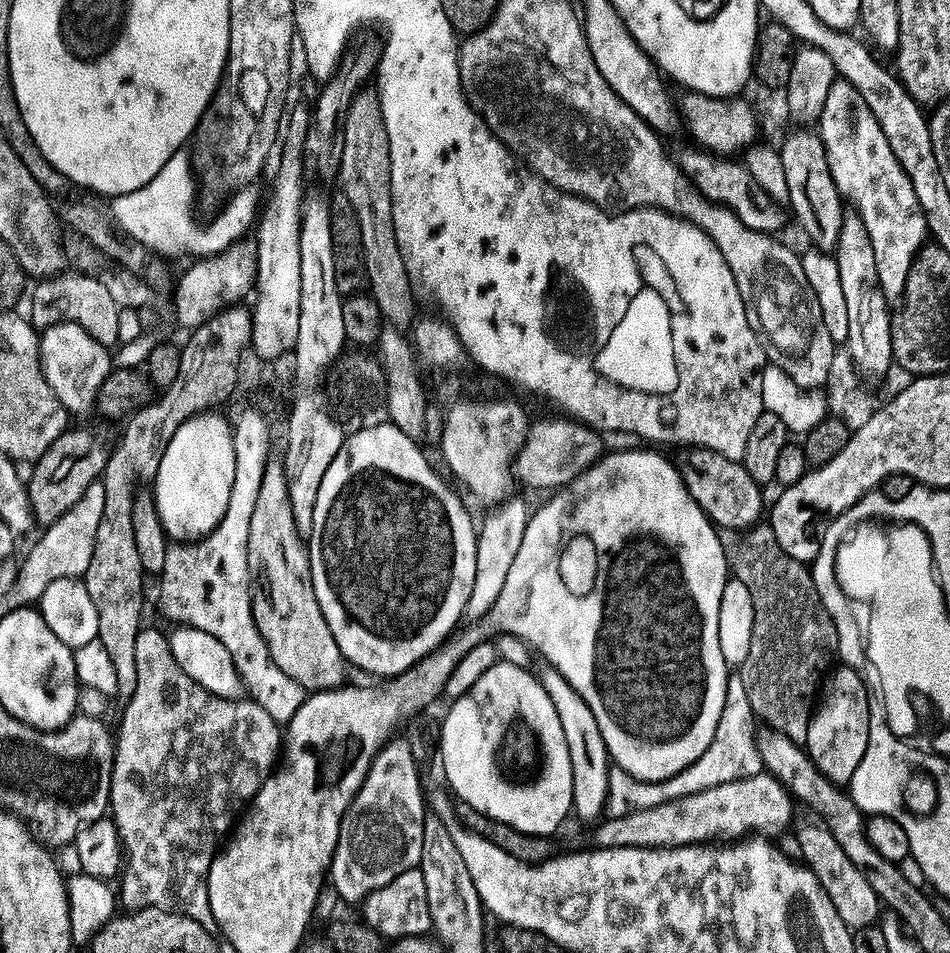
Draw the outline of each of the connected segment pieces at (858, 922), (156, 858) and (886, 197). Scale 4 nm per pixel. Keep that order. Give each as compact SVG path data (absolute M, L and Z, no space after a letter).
M820 822L813 823L802 825L796 832L796 844L804 855L803 863L816 875L834 910L838 910L838 918L842 918L849 929L869 927L881 915L882 905L879 898L874 894L870 882L866 882L864 872L858 870L858 866L854 866L854 862L850 862L846 854L842 854L842 846L834 842L828 827Z
M141 627L135 633L133 642L136 680L130 685L132 697L129 698L128 705L125 706L124 713L120 716L120 733L117 731L114 736L110 819L116 826L122 845L122 871L118 876L118 881L120 880L118 900L123 907L125 904L125 909L128 910L166 908L173 912L181 912L184 916L189 916L194 922L198 922L198 926L202 926L202 930L215 933L217 931L216 919L210 910L210 898L208 897L208 867L212 865L212 857L216 855L222 837L233 827L232 811L239 804L241 806L247 805L252 797L256 795L256 791L259 790L264 777L273 771L274 761L282 748L282 732L274 718L262 706L256 704L253 699L215 696L202 686L198 686L194 682L194 678L187 676L174 662L174 658L170 654L167 635L163 631L160 633L156 628L143 628Z
M824 128L824 136L820 141L824 147L827 168L832 175L837 193L843 199L845 196L856 207L853 208L855 215L859 216L861 223L864 224L864 230L874 252L876 274L882 294L886 298L897 297L903 289L904 279L908 276L912 260L915 259L929 235L926 218L919 208L918 198L915 197L910 178L899 164L898 158L894 156L885 134L876 132L876 128Z

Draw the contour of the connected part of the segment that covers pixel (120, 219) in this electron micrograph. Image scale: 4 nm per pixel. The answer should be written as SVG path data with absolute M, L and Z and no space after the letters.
M177 150L148 182L138 190L111 197L110 216L120 231L132 236L145 249L156 252L196 252L205 248L208 254L223 253L231 247L232 238L243 230L252 204L252 188L244 186L231 197L228 209L213 224L199 224L192 213L194 173L187 151Z

